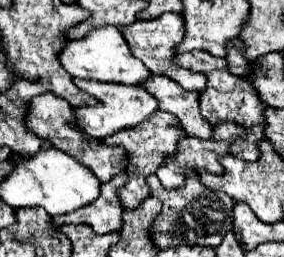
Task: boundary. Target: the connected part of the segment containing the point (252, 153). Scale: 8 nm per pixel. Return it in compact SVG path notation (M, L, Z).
M201 50L177 54L175 56L175 62L179 66L189 68L189 70L207 74L209 84L201 92L201 114L205 114L205 118L211 124L213 122L223 122L223 120L241 124L247 134L245 134L243 140L237 140L231 146L231 154L237 156L237 158L241 158L241 160L257 160L259 154L261 154L257 142L265 140L265 114L263 112L265 112L267 106L265 106L265 102L261 102L261 96L257 94L257 90L253 90L253 84L247 78L243 78L243 76L231 74L229 68L227 68L227 60L225 58L217 58L217 56L211 56L211 54L201 52Z

